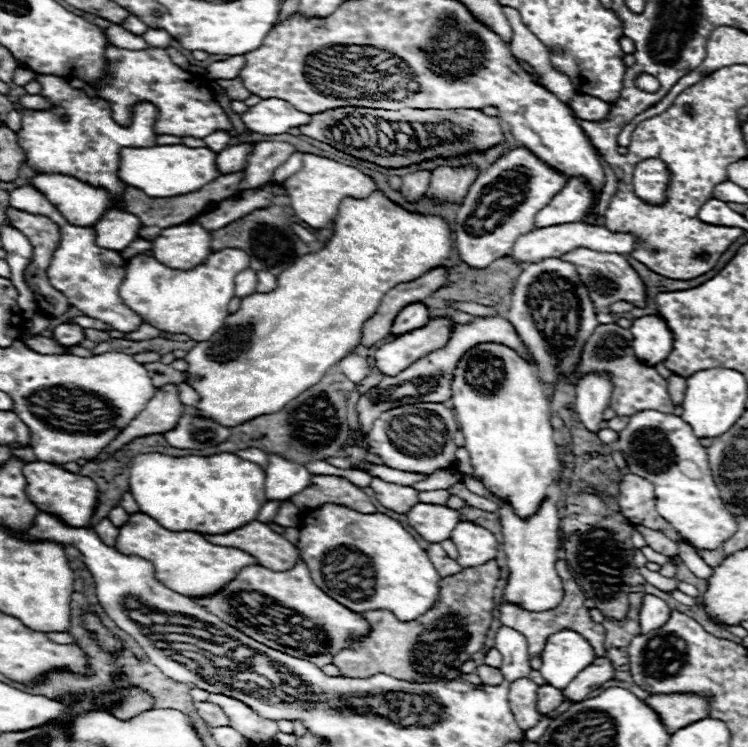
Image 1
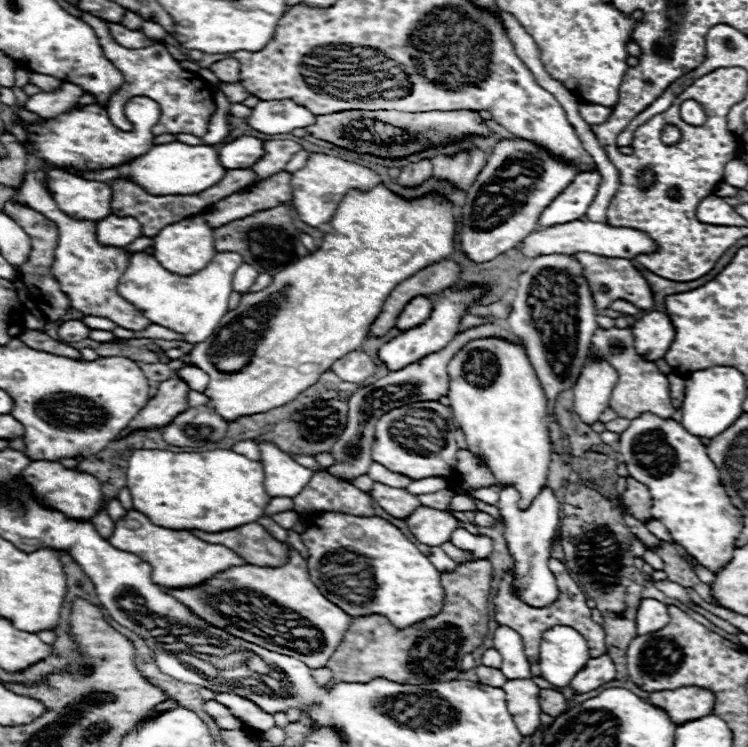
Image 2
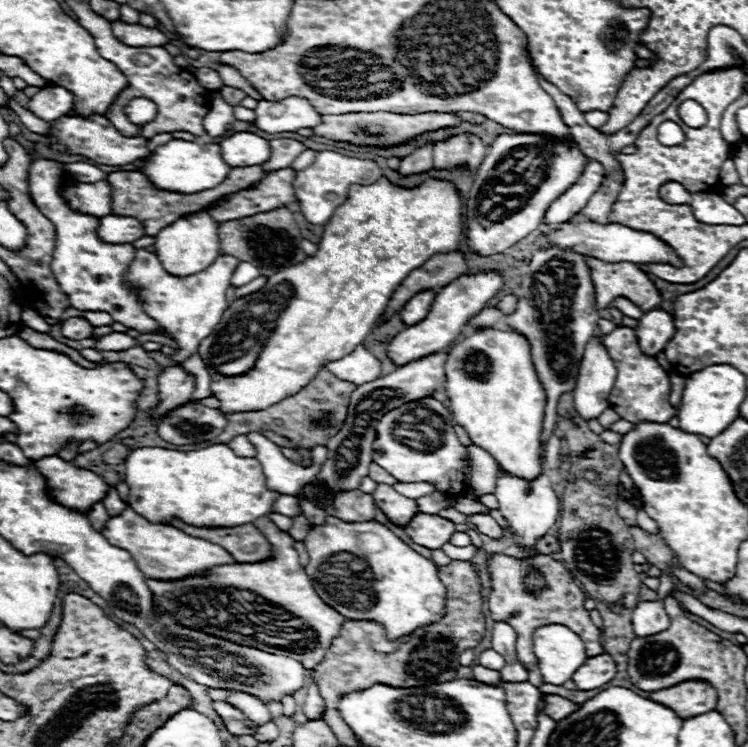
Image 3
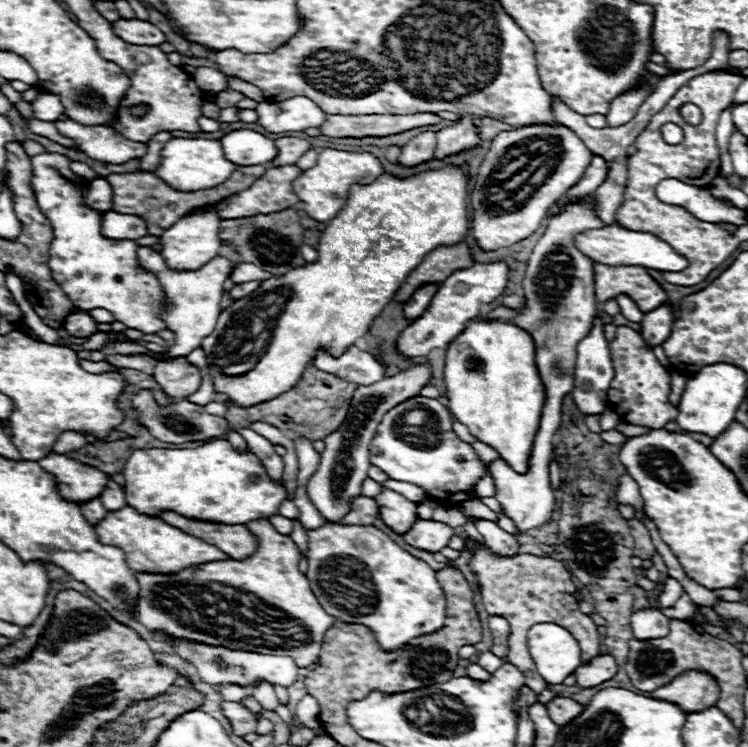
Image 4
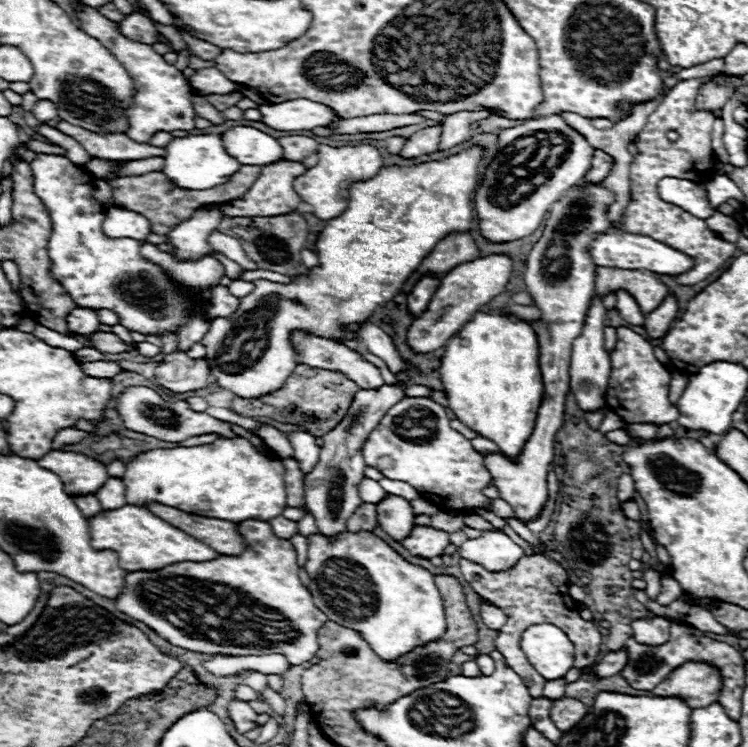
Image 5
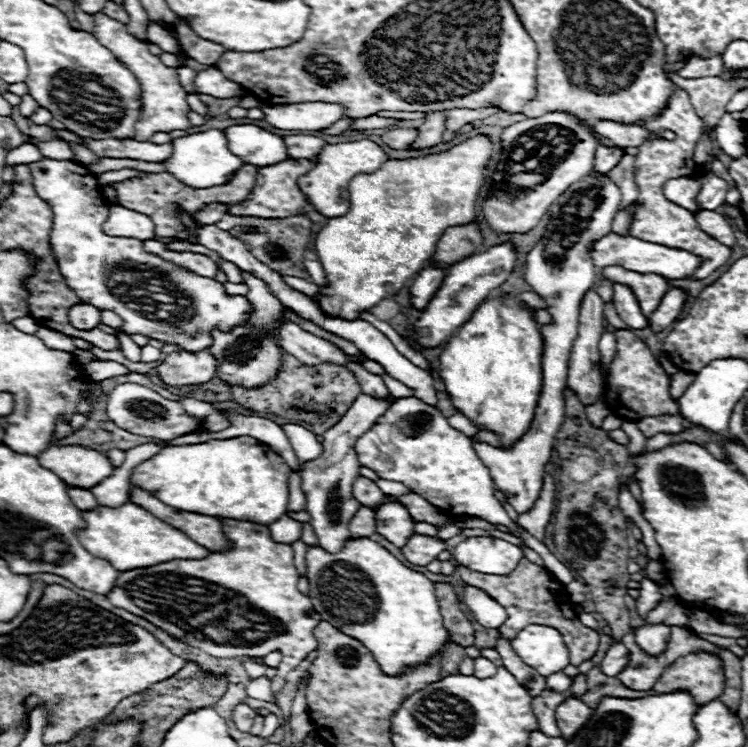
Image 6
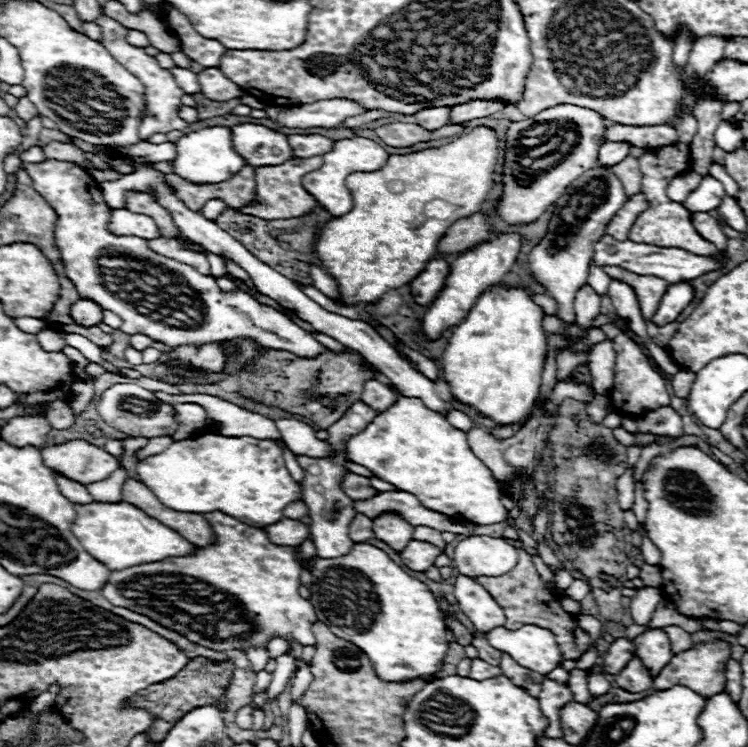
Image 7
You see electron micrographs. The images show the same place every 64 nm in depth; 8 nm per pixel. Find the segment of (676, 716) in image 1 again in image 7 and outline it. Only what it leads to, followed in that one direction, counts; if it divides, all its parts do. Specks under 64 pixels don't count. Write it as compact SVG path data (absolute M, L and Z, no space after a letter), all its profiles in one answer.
M722 640L698 642L688 652L680 652L680 654L672 656L672 660L662 668L662 672L654 680L654 690L668 690L674 684L682 684L682 686L688 686L690 690L698 692L700 696L710 698L710 696L724 690L724 684L726 684L726 660L730 660L730 656L732 656L732 650L730 650L728 642L722 642Z

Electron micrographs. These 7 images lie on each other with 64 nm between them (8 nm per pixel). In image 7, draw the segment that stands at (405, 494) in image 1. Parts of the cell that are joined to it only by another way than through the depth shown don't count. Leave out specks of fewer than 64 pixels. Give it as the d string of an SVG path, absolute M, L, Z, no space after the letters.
M384 514L380 518L376 518L372 522L374 528L374 536L382 542L386 542L392 550L402 552L406 548L406 544L412 540L412 532L414 528L404 522L402 518L398 518L396 514Z

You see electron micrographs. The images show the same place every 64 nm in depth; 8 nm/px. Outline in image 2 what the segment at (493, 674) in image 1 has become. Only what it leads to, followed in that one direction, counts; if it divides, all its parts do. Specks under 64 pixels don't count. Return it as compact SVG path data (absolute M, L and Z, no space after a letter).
M476 666L476 674L478 674L478 680L488 684L488 686L496 686L496 688L502 688L506 678L500 670L496 668L488 668L488 666Z

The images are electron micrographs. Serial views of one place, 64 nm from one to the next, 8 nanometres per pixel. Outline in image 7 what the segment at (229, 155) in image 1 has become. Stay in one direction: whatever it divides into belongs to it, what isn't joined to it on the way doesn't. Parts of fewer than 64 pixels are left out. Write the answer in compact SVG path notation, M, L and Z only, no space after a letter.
M238 124L232 126L232 144L248 164L256 166L278 166L292 158L288 136L274 132L260 124Z

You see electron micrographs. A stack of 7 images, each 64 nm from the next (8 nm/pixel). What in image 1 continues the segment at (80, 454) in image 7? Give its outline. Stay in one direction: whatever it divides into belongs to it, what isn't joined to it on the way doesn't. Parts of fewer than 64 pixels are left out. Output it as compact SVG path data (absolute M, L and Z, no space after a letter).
M30 462L24 466L24 476L26 476L26 496L32 504L36 504L38 510L50 512L60 516L66 524L70 526L88 526L94 510L96 510L96 500L98 500L98 488L96 482L88 476L72 474L64 470L58 464L48 464L48 462Z

